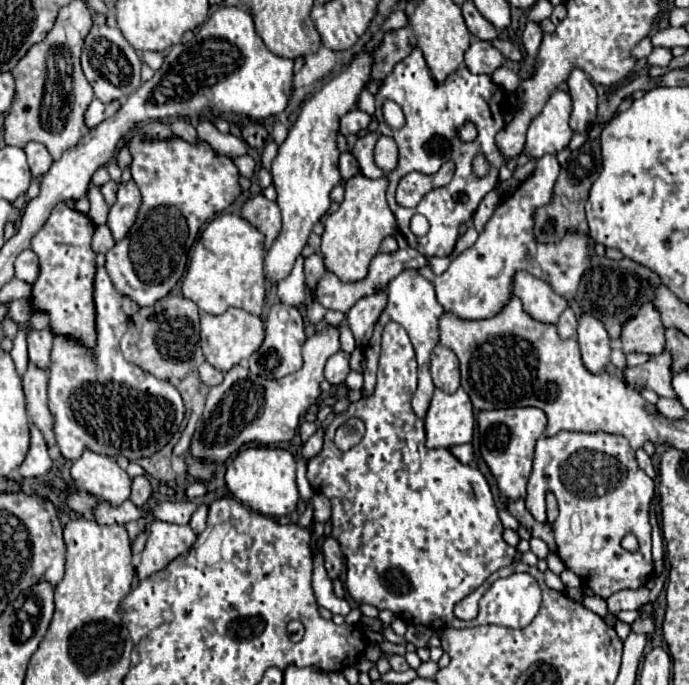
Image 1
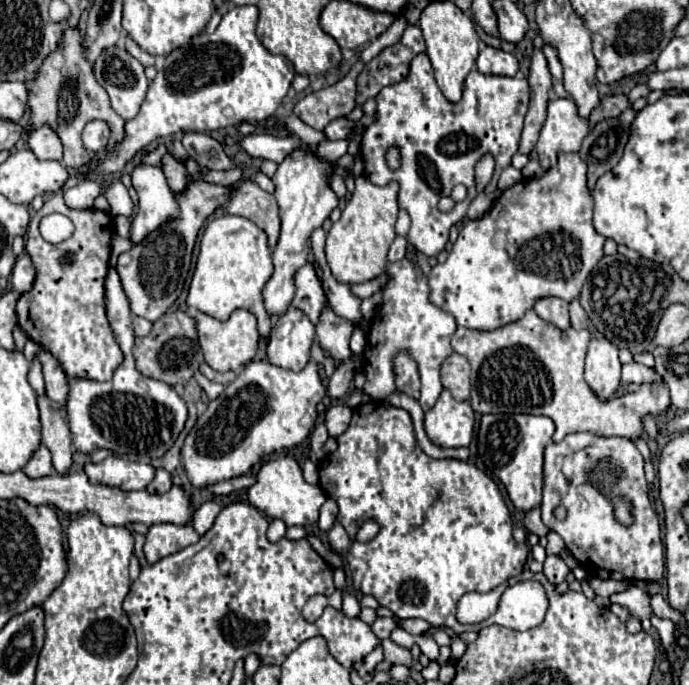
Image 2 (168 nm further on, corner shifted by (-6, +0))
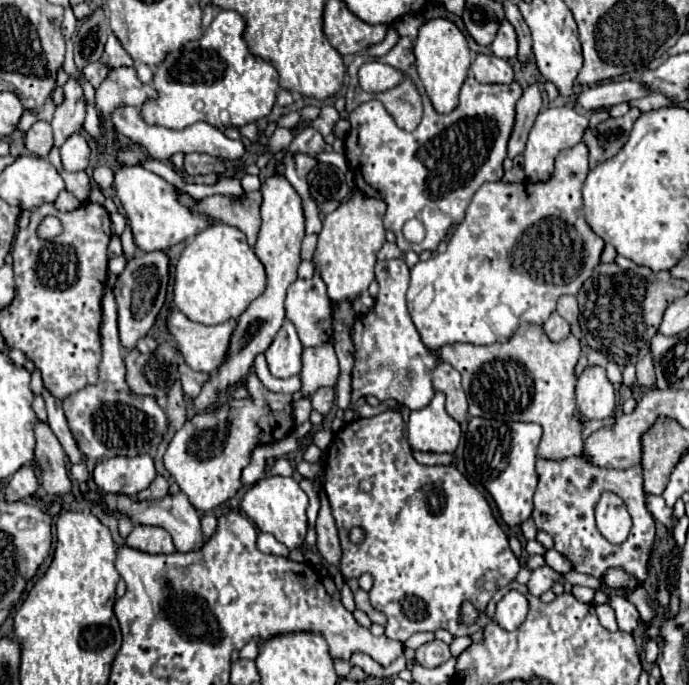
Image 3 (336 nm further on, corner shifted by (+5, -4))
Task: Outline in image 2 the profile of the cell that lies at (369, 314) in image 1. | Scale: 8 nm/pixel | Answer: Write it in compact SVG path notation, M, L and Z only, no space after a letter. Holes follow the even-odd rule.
M325 307L321 313L321 319L317 323L317 341L333 361L335 367L343 365L343 361L351 359L351 349L349 349L349 337L353 333L353 325L347 323L345 319L337 317L331 307Z

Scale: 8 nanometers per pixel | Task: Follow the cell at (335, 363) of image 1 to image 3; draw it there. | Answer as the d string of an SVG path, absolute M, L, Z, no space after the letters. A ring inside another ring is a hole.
M320 387L320 389L310 397L312 407L314 407L316 411L320 411L322 415L326 415L326 413L332 409L334 399L336 399L336 391L334 391L334 387Z

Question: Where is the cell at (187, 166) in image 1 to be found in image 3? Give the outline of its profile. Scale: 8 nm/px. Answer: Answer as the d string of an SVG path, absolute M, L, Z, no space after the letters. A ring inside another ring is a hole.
M148 251L138 253L134 259L126 259L126 269L118 275L114 285L114 297L118 303L118 329L120 329L120 343L126 349L134 349L136 341L144 337L156 321L160 313L168 289L170 279L170 259L164 251Z

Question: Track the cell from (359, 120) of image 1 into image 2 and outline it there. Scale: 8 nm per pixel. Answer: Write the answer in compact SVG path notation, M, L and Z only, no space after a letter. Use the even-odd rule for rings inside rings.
M339 117L339 119L331 121L331 123L323 129L323 133L325 133L325 139L337 141L337 139L349 137L351 129L353 129L353 121L349 121L349 119L345 119L345 117Z

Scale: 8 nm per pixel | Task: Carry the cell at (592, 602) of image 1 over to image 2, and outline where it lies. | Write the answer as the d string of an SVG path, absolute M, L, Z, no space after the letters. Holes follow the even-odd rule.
M629 585L625 591L615 593L609 597L611 603L619 603L623 607L627 607L631 611L633 617L637 617L641 621L643 631L651 631L651 605L649 605L649 593L645 593L643 589Z

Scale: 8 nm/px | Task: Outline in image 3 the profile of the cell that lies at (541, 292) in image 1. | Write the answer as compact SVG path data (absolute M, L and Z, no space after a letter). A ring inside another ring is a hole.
M554 311L542 325L542 329L546 331L546 335L552 339L552 341L560 341L564 339L568 333L570 333L570 325L560 317L558 311Z

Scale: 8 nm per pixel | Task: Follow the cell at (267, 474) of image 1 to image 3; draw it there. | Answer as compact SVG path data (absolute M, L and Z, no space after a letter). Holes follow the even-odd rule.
M280 475L264 477L246 491L240 507L246 513L246 517L256 523L260 531L272 533L288 549L300 547L304 543L308 529L308 519L306 519L308 495L300 489L300 485L292 477L280 477Z

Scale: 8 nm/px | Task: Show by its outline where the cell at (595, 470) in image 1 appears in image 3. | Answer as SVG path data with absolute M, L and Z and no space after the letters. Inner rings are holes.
M586 455L564 457L564 459L542 459L536 461L538 473L538 491L534 495L534 511L532 519L538 529L546 531L554 539L554 549L570 559L572 567L580 573L588 573L594 577L604 577L608 569L622 569L640 583L648 577L648 557L654 543L654 517L646 509L644 501L644 487L642 487L642 465L636 463L628 469L612 469L600 467L590 461ZM604 491L614 491L618 497L624 499L632 517L632 531L630 537L620 543L612 545L602 533L596 529L594 521L594 505Z

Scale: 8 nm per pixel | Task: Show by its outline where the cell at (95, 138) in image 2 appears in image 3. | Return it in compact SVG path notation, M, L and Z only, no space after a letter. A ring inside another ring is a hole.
M74 133L60 147L60 155L62 155L64 169L68 169L68 171L82 171L82 169L86 169L88 159L90 159L90 145L88 145L84 135Z

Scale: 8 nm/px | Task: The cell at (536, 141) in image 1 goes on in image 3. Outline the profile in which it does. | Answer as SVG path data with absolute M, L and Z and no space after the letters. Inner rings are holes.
M548 107L548 109L544 109L536 119L536 123L530 131L526 149L524 149L524 173L526 173L526 177L530 181L548 181L548 177L552 175L554 157L558 155L558 151L570 149L576 143L580 143L586 127L588 127L588 119L584 115L580 115L574 107Z

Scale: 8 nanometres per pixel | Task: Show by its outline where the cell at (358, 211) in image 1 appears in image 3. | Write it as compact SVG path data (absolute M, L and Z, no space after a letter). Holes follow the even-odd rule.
M352 189L350 199L340 203L338 209L324 217L322 231L318 235L318 247L314 253L314 265L328 287L328 297L334 303L360 295L374 281L376 255L386 241L386 231L382 227L384 211L386 203L382 199L368 197L358 189Z

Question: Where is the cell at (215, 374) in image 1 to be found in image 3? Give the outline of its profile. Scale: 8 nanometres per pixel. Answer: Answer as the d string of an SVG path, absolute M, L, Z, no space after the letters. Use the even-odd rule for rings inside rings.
M180 365L180 381L186 395L196 397L208 379L210 379L208 373L198 373L198 371L192 371L188 365Z

